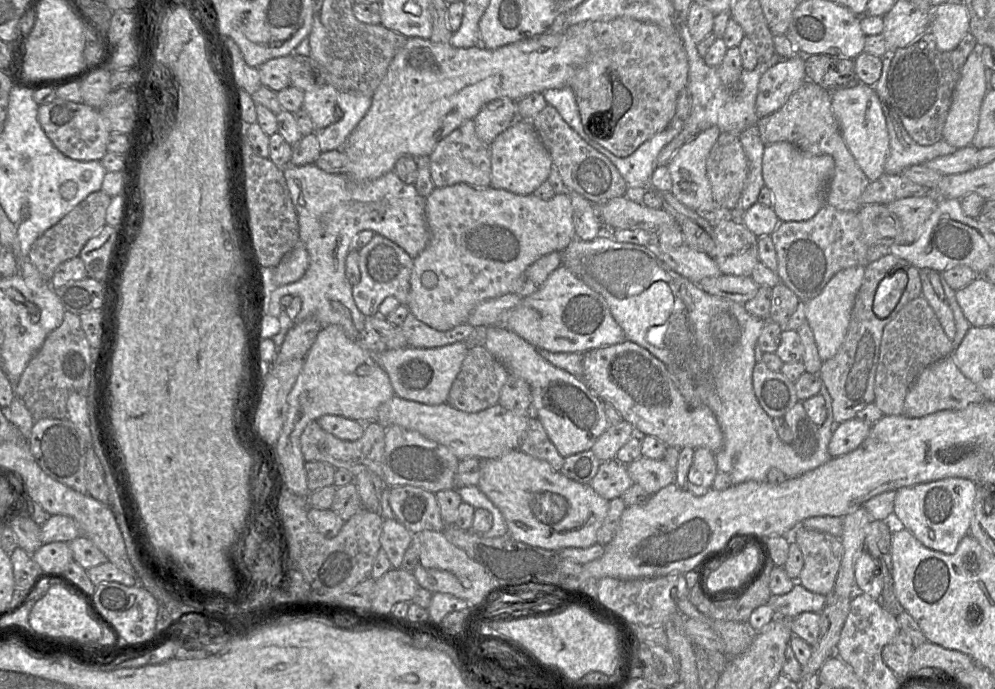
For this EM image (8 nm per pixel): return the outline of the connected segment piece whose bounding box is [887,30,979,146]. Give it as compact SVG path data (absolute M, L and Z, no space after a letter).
M927 30L906 47L891 54L887 74L888 103L899 116L909 136L919 145L929 146L942 139L942 131L961 69L969 56L979 50L977 40L967 32L955 49L940 51Z

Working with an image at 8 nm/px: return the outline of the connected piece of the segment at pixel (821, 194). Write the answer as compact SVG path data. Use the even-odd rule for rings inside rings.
M786 141L765 147L762 175L765 186L773 192L773 209L780 222L809 220L825 205L826 187L834 167L832 156L808 154Z

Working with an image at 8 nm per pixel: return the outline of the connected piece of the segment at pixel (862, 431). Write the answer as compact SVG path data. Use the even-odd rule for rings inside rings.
M856 417L841 423L828 444L830 456L839 457L858 448L867 438L871 426Z

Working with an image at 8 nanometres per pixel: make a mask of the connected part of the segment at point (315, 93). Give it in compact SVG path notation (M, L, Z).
M330 84L304 91L302 108L310 115L315 131L323 130L342 116L337 95L338 90Z

